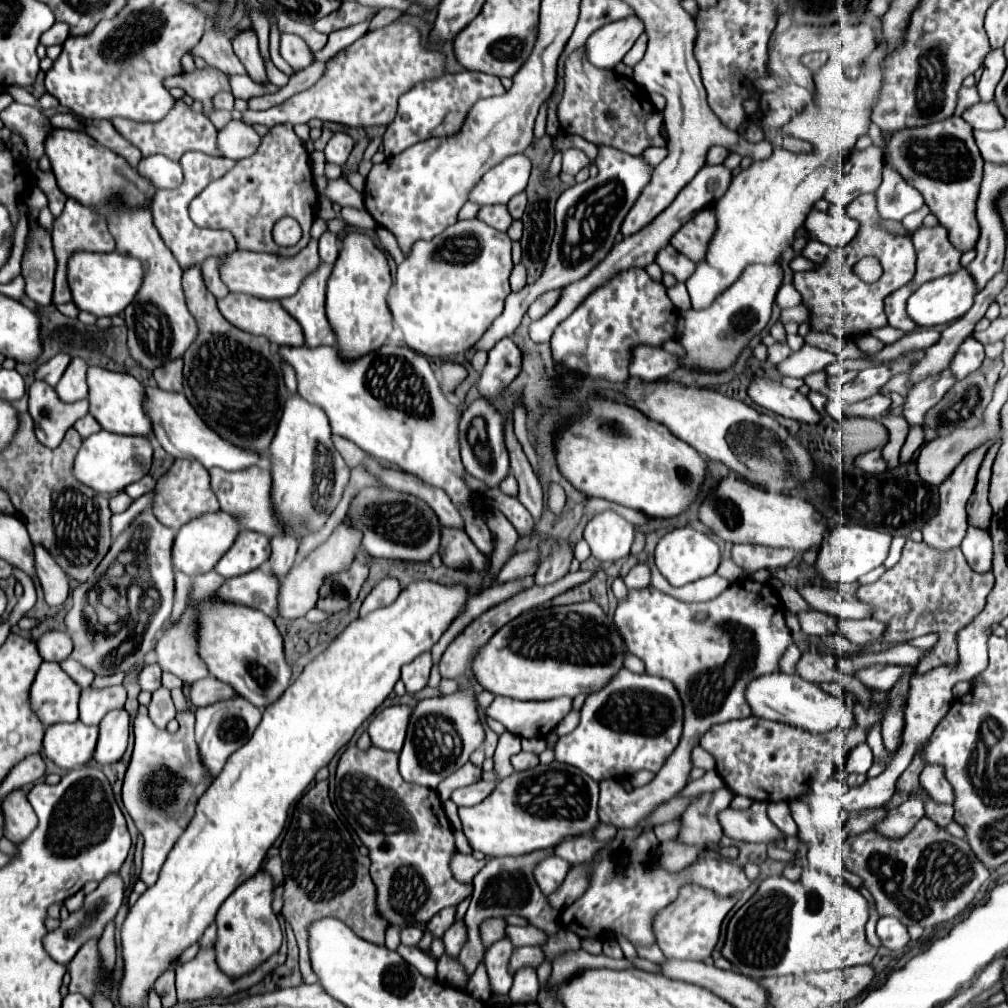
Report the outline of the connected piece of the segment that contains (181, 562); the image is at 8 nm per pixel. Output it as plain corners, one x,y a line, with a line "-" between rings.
217,510
217,514
201,514
201,518
189,520
175,536
175,544
173,544
175,570
181,570
189,576
213,570
215,564
219,562
219,558
235,542
235,536
239,530
241,528
237,526
237,522
233,522
233,518
229,518
229,514
225,514
223,510

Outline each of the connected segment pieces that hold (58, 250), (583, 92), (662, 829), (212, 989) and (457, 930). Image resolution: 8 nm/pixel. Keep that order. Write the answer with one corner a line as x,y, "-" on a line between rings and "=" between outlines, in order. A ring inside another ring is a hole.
69,198
65,204
65,210
59,218
53,222
53,248
57,256
57,274
55,274
55,290
53,290
53,304
65,304
71,302
71,292
67,286
67,274
65,274
65,262
75,250
89,250
89,252
113,252
115,240
107,230
107,222
103,216
89,206
81,206
81,202
=
585,46
569,54
569,58
565,60
565,92
561,102
557,104
557,118
563,132
579,134
593,144
609,144
631,156
639,156
649,146
665,146
665,138
661,136
663,116
649,102
647,92
641,86
633,84
629,78
615,74
613,70
601,70
597,66
589,66
589,62
585,62
-
607,112
613,112
615,118
607,118
=
677,818
673,822
667,822
667,824
661,824
661,826
657,826
653,830
659,842
667,842
667,840
675,840
677,838
679,826
681,826
681,818
=
201,948
199,954
195,956
195,960
189,960
189,962
179,964
175,968
175,972
177,972
177,998
179,998
179,1002
195,1002
195,1000
205,1000
205,998
227,998
239,990
247,990
247,988
255,986
265,974
269,974
277,964
283,964
283,962
285,962
285,956
275,954
263,966
259,966
255,972
251,972
243,978
229,978
219,970
219,966
215,962
215,950
213,948
211,950
=
457,920
457,922
443,934
443,940
445,940
445,952
451,954
451,956
459,956
463,944
467,942
465,922
463,922
463,920

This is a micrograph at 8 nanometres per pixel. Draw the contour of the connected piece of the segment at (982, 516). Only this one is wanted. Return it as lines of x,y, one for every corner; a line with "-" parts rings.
997,438
989,450
985,452
985,458
979,466
977,472
977,484
973,490
973,496
969,498
969,506
967,506
967,516
969,516
969,524
977,526
981,530
989,530
989,522
991,522
991,506
987,500
987,492
989,492
989,480
991,480
991,466
993,460
997,456
997,450
1001,446
1001,438

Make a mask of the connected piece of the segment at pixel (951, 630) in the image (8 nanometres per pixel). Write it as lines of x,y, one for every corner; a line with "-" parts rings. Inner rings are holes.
907,540
901,560
877,582
859,586
855,592
861,602
873,606
873,620
885,622
885,638
865,642
861,648
867,650
871,644
899,644
917,636
937,634
939,640
923,654
919,662
919,674
941,664
953,664
957,660
957,632
973,622
973,618
983,610
991,588
993,574
977,574
971,570
961,554
961,548
937,554
937,550
925,546
925,542

